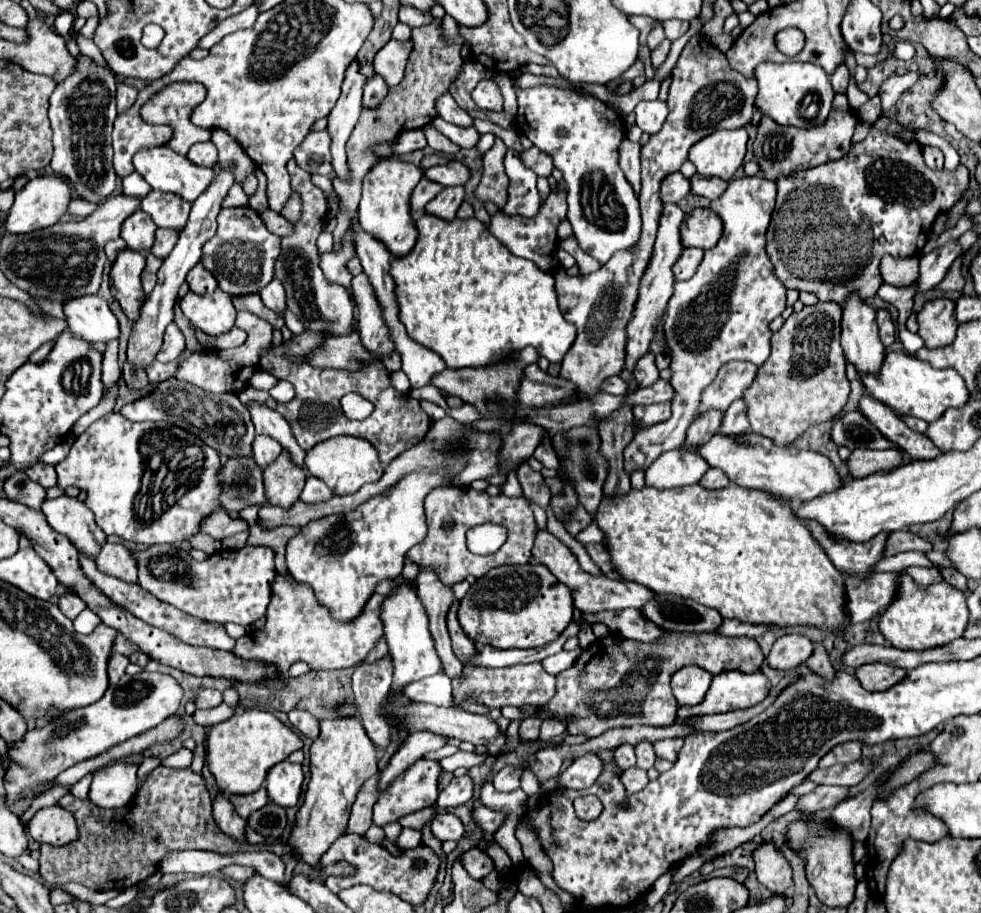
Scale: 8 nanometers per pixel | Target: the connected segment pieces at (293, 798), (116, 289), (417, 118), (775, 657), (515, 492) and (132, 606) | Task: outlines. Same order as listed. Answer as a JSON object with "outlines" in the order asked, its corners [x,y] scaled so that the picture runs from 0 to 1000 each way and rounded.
{"outlines":[[[[290,832],[273,846],[271,865],[277,878],[281,878],[283,883],[296,885],[296,883],[302,883],[306,876],[308,857],[310,857],[308,839]]],[[[124,274],[114,289],[112,296],[112,307],[114,307],[114,320],[116,326],[120,329],[124,342],[139,353],[143,346],[143,337],[149,329],[149,322],[143,311],[143,300],[147,296],[149,283],[143,276],[137,274]]],[[[442,20],[436,28],[428,28],[428,31],[420,31],[420,44],[422,44],[422,55],[420,61],[416,66],[414,72],[414,81],[410,85],[410,90],[406,94],[402,94],[400,99],[396,99],[396,103],[391,105],[391,112],[387,112],[387,116],[383,116],[383,120],[375,120],[369,118],[367,131],[353,158],[353,166],[355,166],[355,182],[359,188],[359,197],[357,199],[349,199],[345,195],[340,195],[340,206],[349,217],[349,234],[343,239],[345,245],[339,253],[340,269],[339,275],[347,274],[347,264],[352,254],[355,252],[357,239],[363,237],[365,232],[365,221],[367,221],[367,206],[369,206],[369,195],[371,191],[381,182],[383,173],[375,166],[375,162],[383,156],[393,156],[400,153],[402,149],[420,142],[420,140],[432,140],[436,134],[440,134],[444,129],[444,118],[442,112],[449,103],[457,101],[457,94],[463,90],[465,81],[471,74],[471,64],[469,64],[469,53],[473,42],[463,39],[463,42],[453,42],[451,39],[451,22]]],[[[801,694],[789,703],[783,716],[783,727],[793,734],[807,734],[813,732],[818,725],[822,725],[828,714],[830,705],[822,697]]],[[[524,517],[516,521],[516,528],[510,532],[510,537],[516,543],[532,543],[532,535],[530,535],[530,528],[528,528],[528,524],[526,524]]],[[[82,607],[80,616],[82,616],[82,622],[84,622],[86,631],[92,633],[92,637],[94,637],[100,646],[104,646],[106,653],[110,653],[110,655],[112,655],[114,659],[118,659],[122,666],[130,668],[135,675],[147,679],[149,683],[155,683],[155,686],[159,686],[159,688],[165,688],[165,690],[173,692],[175,697],[183,699],[188,705],[194,705],[194,708],[210,708],[210,710],[220,710],[220,712],[236,712],[236,710],[239,710],[241,701],[230,694],[230,688],[228,688],[226,683],[214,683],[214,681],[208,681],[208,679],[204,679],[204,677],[192,675],[192,673],[188,673],[188,670],[183,670],[181,666],[163,659],[159,653],[155,653],[153,648],[149,648],[149,646],[143,644],[141,640],[122,637],[120,633],[114,633],[114,631],[104,629],[104,627],[98,622],[96,613],[90,611],[88,607]]]]}

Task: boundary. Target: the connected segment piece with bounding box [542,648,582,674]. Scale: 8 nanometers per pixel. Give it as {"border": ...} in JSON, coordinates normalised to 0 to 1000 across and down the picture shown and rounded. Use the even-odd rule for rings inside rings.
{"border":[[[587,710],[587,712],[583,712],[583,714],[573,712],[571,716],[565,716],[565,719],[557,721],[557,723],[552,725],[552,729],[555,729],[555,734],[561,736],[561,738],[565,738],[565,736],[573,736],[573,734],[577,734],[579,729],[583,729],[583,727],[589,723],[591,716],[593,716],[591,710]]]}

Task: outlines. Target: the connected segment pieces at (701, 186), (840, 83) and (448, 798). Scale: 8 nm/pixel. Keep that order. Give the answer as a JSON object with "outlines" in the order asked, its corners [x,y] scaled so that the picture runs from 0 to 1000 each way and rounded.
{"outlines":[[[[707,191],[703,199],[705,199],[705,212],[718,215],[722,219],[732,219],[742,206],[742,199],[738,199],[736,195],[720,195],[714,191]]],[[[858,70],[858,72],[846,83],[846,88],[848,88],[848,94],[850,94],[852,101],[862,101],[862,94],[864,94],[864,88],[866,88],[864,72]]],[[[477,850],[463,852],[446,872],[444,885],[463,885],[481,874],[481,854]]]]}

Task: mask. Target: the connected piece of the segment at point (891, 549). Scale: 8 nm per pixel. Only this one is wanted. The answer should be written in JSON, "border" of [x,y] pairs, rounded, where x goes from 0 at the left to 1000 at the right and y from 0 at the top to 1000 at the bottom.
{"border":[[[917,581],[913,585],[905,587],[905,602],[901,602],[901,611],[905,609],[913,609],[917,605],[926,605],[926,602],[938,602],[938,605],[946,605],[950,598],[940,591],[938,587],[926,583],[926,581]]]}

